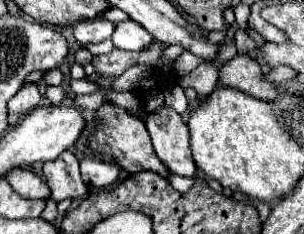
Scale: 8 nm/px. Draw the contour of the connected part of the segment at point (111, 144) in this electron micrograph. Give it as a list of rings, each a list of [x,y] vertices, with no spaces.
[[[107,101],[97,109],[97,117],[101,119],[97,133],[91,137],[89,147],[97,153],[103,153],[107,157],[111,157],[117,165],[121,165],[127,173],[141,173],[141,171],[153,171],[159,173],[161,177],[169,179],[169,169],[159,161],[159,157],[155,155],[153,147],[151,147],[151,139],[149,133],[145,129],[145,123],[133,115],[129,115],[125,109],[121,109],[119,105]]]

